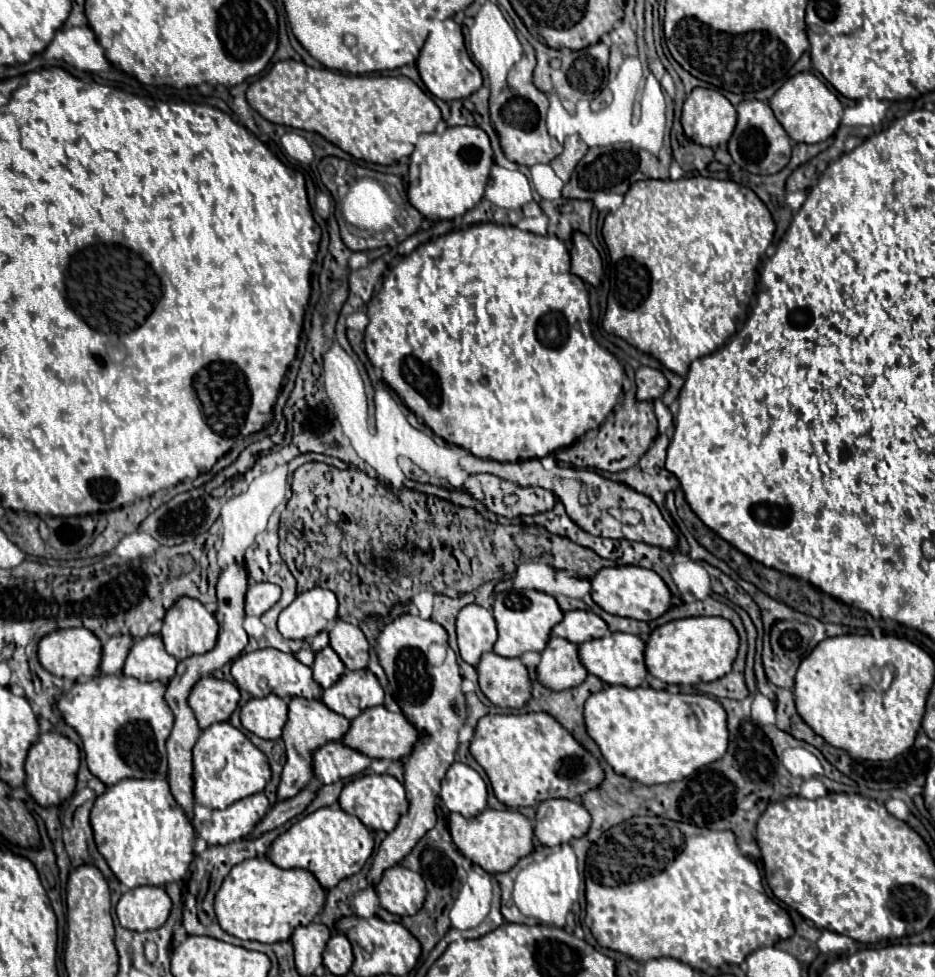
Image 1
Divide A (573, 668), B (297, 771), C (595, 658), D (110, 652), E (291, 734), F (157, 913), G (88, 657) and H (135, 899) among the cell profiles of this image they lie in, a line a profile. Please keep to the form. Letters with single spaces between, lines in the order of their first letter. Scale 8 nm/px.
A
B E
C
D
F H
G

